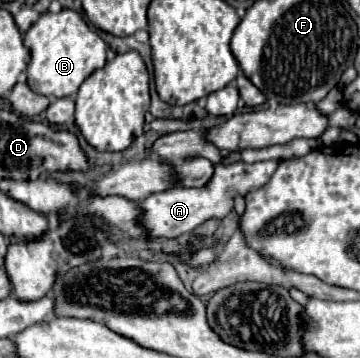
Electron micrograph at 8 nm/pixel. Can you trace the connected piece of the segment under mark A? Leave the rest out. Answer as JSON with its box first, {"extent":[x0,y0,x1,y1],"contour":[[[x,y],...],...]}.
{"extent":[140,161,278,237],"contour":[[[236,161],[230,165],[214,163],[214,175],[204,187],[200,187],[200,189],[178,187],[174,191],[162,191],[162,195],[150,195],[150,199],[140,201],[142,225],[148,229],[148,233],[152,237],[188,235],[204,221],[224,219],[234,209],[234,199],[238,195],[246,197],[250,191],[264,187],[270,181],[276,167],[278,167],[278,161],[260,161],[260,163],[252,163],[252,165],[248,165],[244,161]]]}

